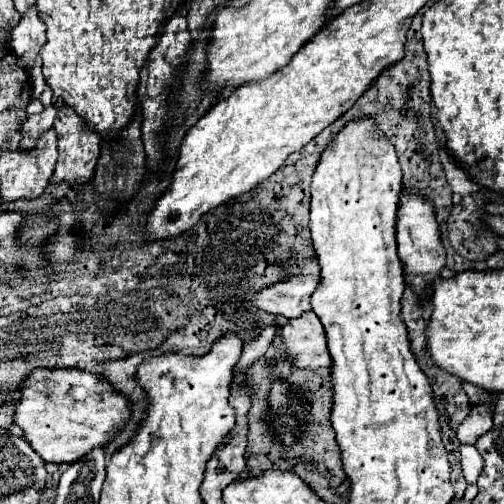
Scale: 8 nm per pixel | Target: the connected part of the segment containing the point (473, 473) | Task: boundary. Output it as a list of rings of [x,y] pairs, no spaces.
[[[462,445],[460,447],[462,453],[462,471],[464,471],[464,479],[468,483],[476,483],[480,471],[482,471],[482,455],[478,453],[478,449],[474,449],[472,445]]]

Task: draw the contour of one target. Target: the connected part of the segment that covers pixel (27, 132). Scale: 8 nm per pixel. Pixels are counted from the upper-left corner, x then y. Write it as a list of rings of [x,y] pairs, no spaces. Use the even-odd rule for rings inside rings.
[[[52,105],[52,107],[48,107],[48,109],[44,109],[42,113],[26,119],[26,123],[24,123],[24,127],[22,127],[22,141],[20,141],[20,149],[22,149],[22,151],[34,149],[34,145],[38,143],[38,137],[40,137],[46,129],[52,129],[52,123],[54,123],[54,119],[56,119],[56,113],[58,113],[58,107]]]

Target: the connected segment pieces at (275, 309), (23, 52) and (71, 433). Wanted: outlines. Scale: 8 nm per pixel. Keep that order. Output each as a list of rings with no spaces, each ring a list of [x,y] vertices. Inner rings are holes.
[[[298,275],[290,281],[262,289],[254,297],[254,305],[262,307],[268,313],[282,315],[286,319],[300,317],[310,311],[310,297],[318,287],[320,277],[316,275]]]
[[[32,7],[32,9],[28,9],[26,17],[22,17],[22,21],[10,33],[10,47],[18,55],[18,65],[22,65],[22,69],[30,71],[34,67],[34,61],[40,55],[44,43],[46,43],[44,23],[38,15],[38,9]]]
[[[38,369],[34,371],[22,391],[22,399],[16,403],[14,421],[24,429],[26,441],[32,449],[50,463],[74,463],[90,453],[94,447],[104,447],[110,437],[118,435],[130,419],[130,399],[118,393],[106,379],[80,371],[80,369]]]

